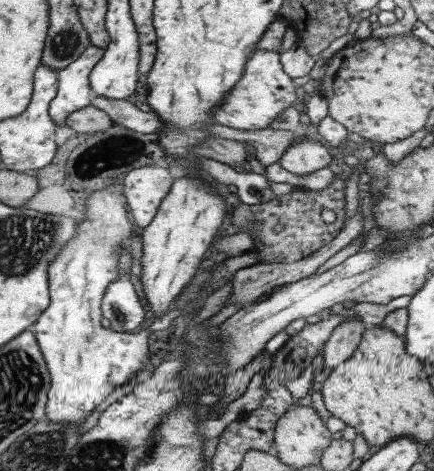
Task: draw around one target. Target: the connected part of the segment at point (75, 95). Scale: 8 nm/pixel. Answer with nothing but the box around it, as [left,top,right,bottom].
[48,45,103,127]

